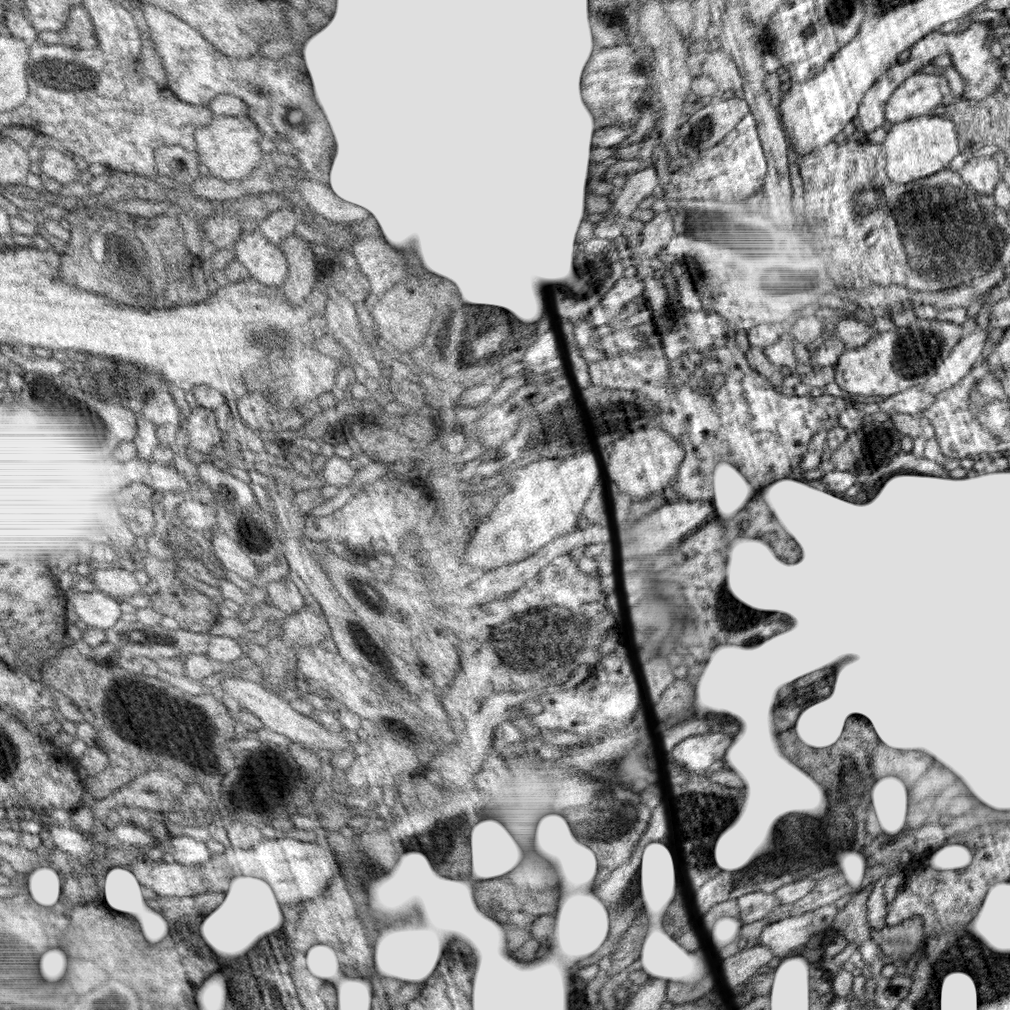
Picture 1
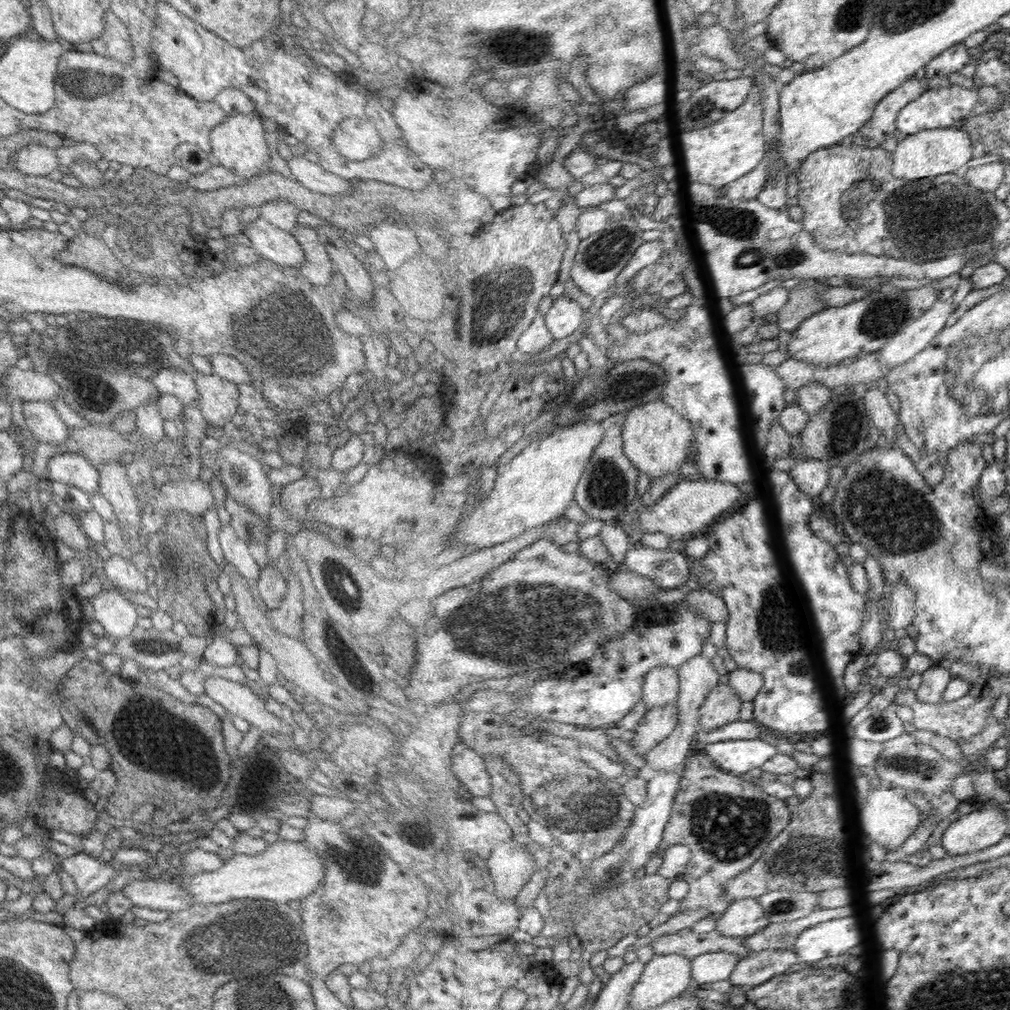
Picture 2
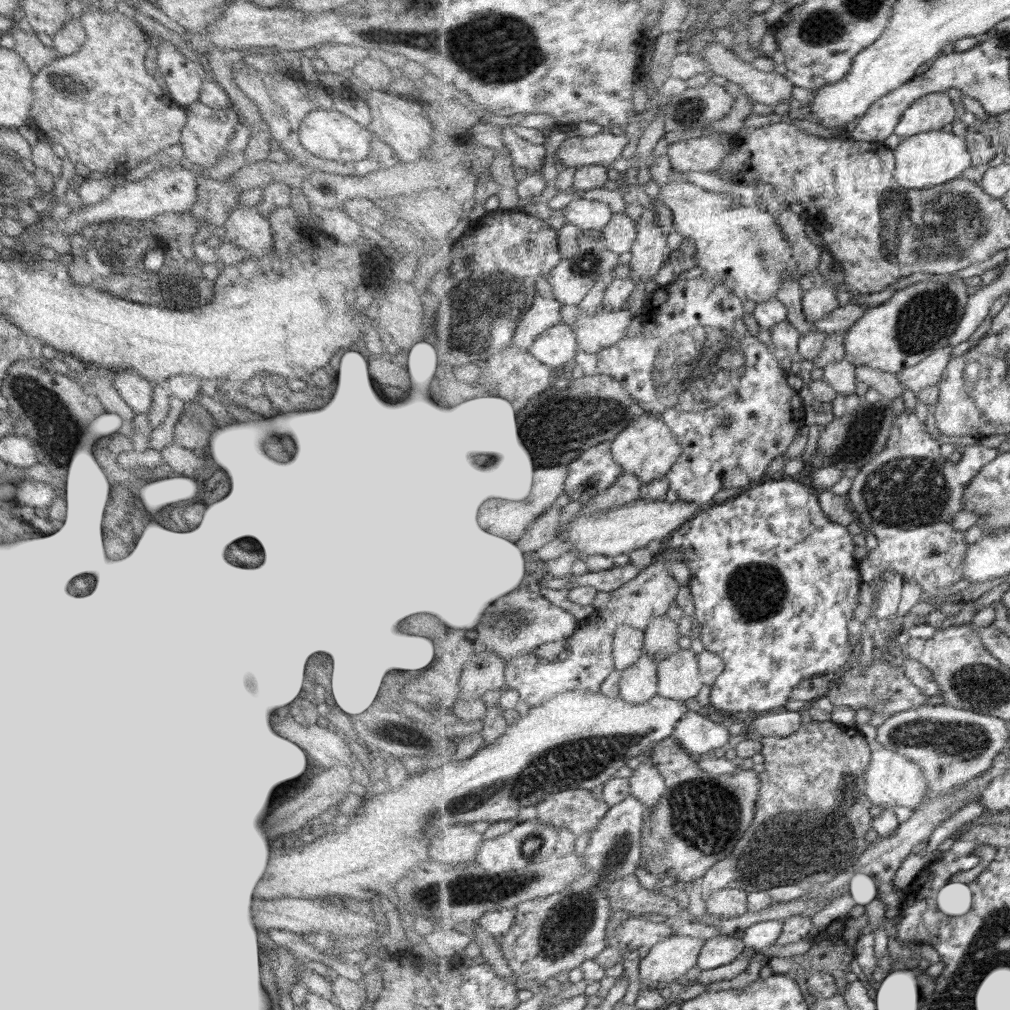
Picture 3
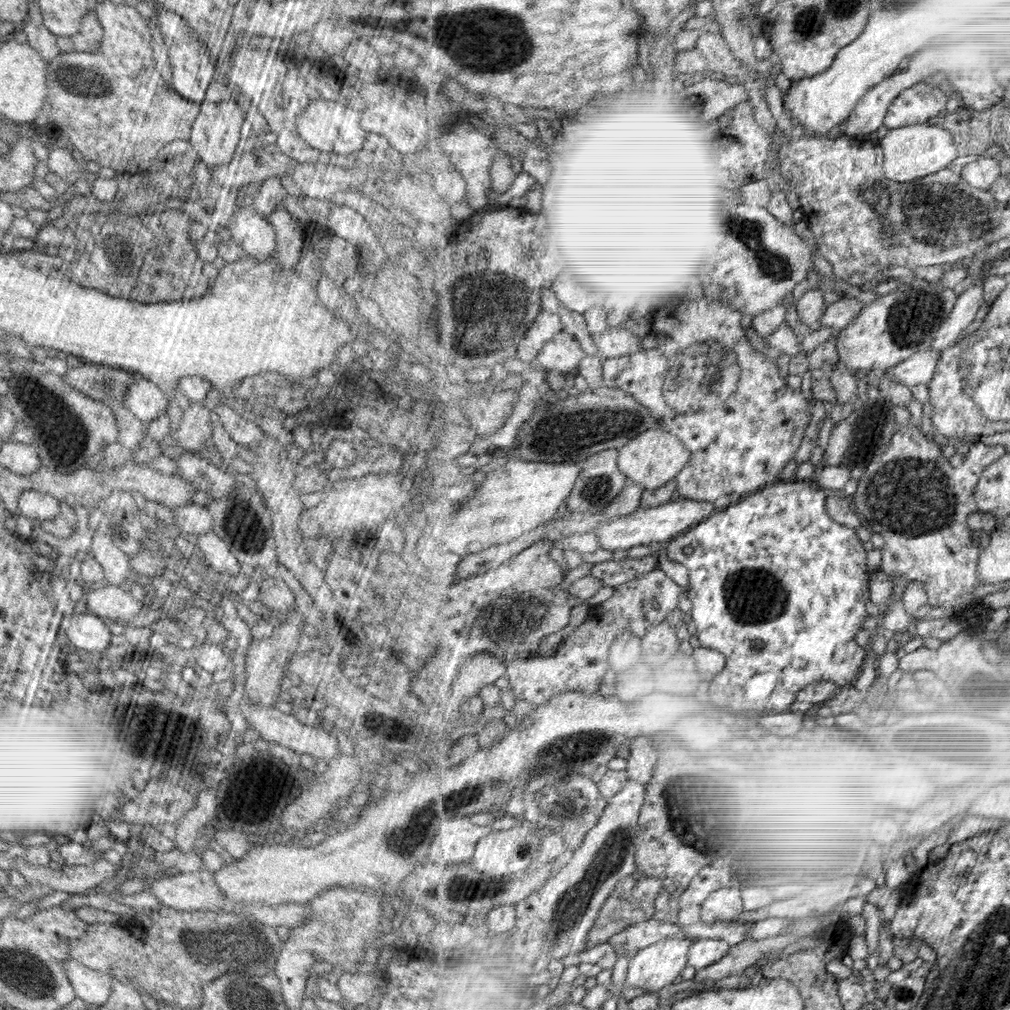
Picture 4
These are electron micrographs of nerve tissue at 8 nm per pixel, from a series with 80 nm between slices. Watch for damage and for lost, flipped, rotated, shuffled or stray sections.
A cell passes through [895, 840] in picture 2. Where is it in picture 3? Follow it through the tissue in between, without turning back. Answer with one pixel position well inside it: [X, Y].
[893, 780]

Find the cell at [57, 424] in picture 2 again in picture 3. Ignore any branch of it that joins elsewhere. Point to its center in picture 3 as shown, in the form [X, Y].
[18, 452]

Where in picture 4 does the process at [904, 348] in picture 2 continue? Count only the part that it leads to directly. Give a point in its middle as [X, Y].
[968, 304]

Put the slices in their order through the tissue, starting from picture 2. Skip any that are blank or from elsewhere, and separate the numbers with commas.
2, 1, 4, 3

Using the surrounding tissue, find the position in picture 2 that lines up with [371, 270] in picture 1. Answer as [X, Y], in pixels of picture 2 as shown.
[381, 246]

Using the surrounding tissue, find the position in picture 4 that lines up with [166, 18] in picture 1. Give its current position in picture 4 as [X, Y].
[171, 17]

